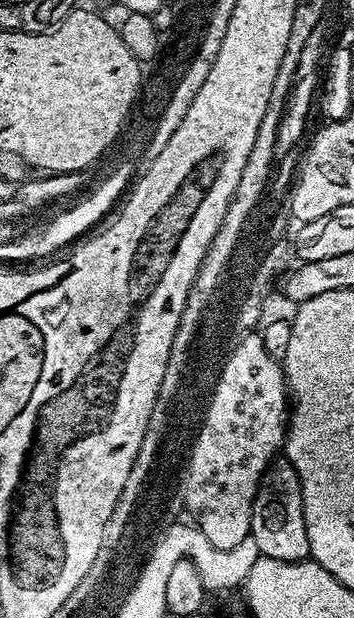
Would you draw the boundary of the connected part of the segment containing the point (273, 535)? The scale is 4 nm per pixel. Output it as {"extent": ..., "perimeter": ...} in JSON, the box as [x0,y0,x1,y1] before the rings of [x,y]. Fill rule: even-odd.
{"extent":[250,459,310,561],"perimeter":[[[277,459],[268,465],[262,475],[260,488],[252,504],[250,536],[258,543],[261,557],[279,561],[307,561],[310,557],[310,535],[306,535],[304,500],[298,471],[286,459]]]}

